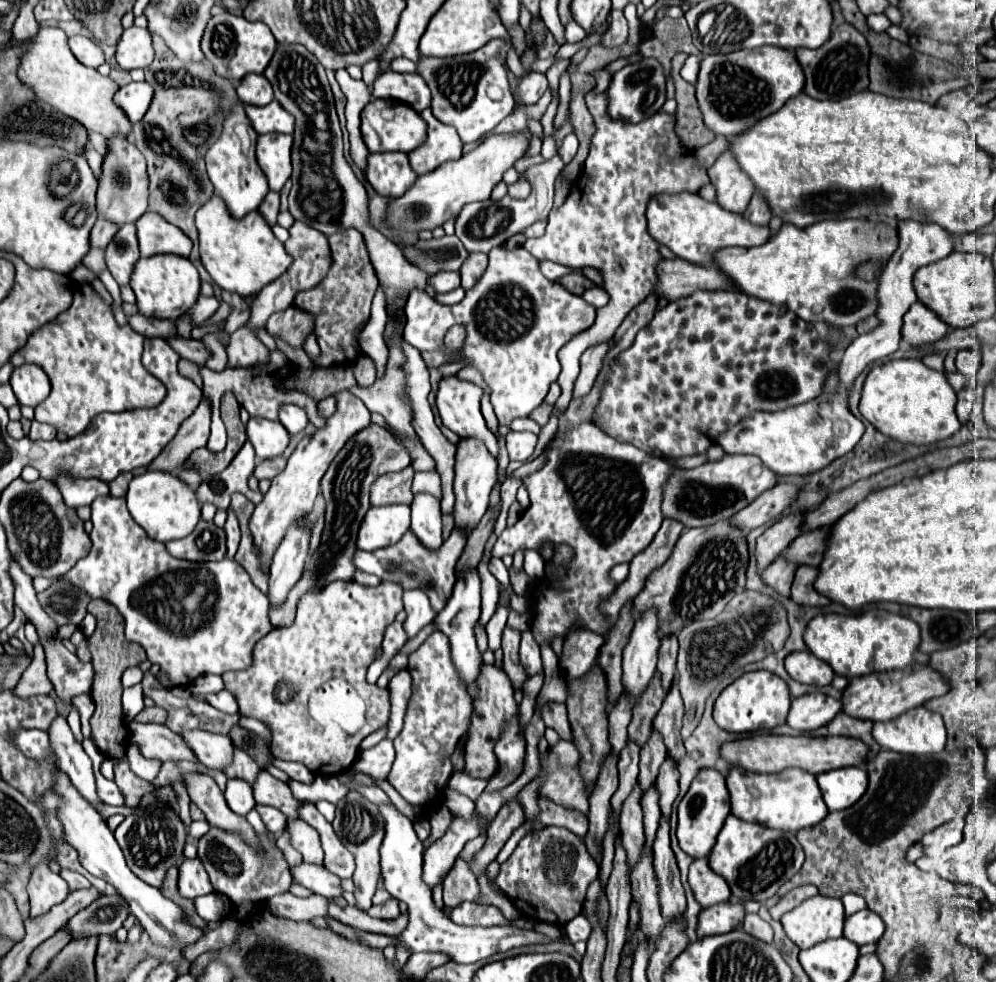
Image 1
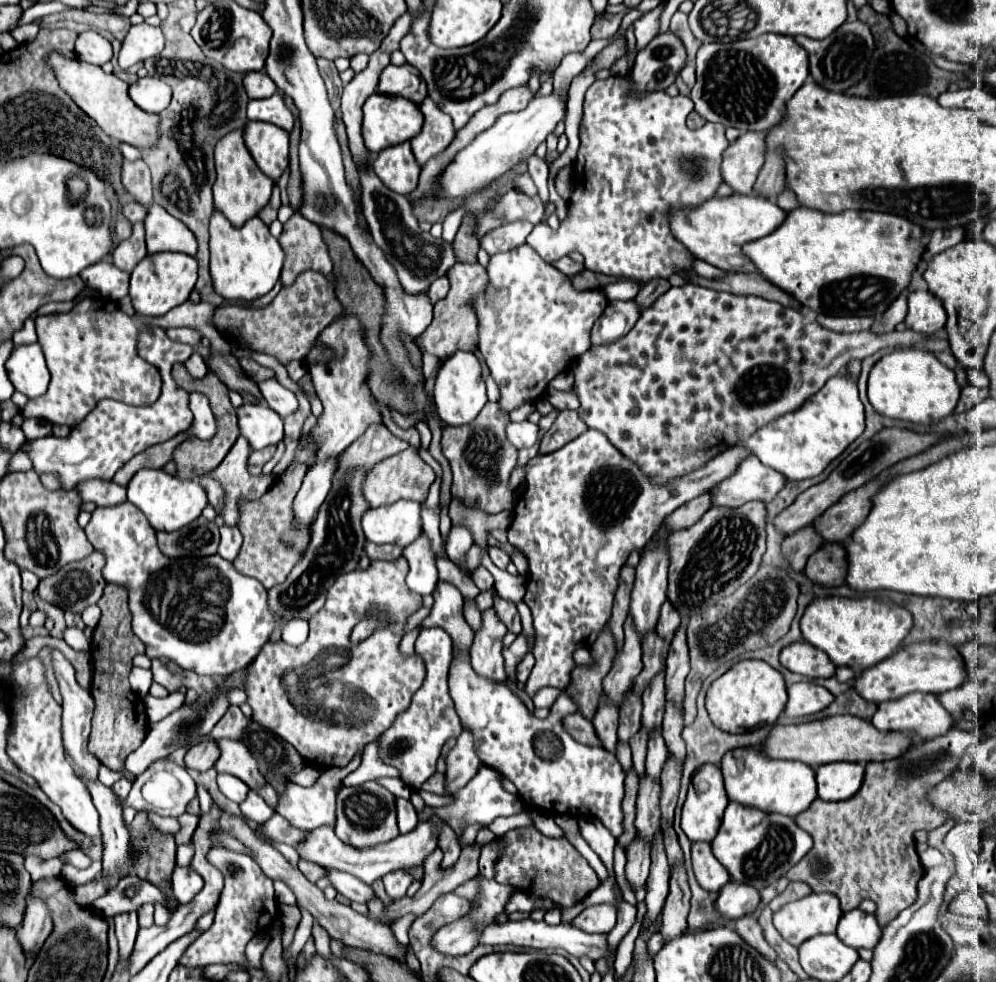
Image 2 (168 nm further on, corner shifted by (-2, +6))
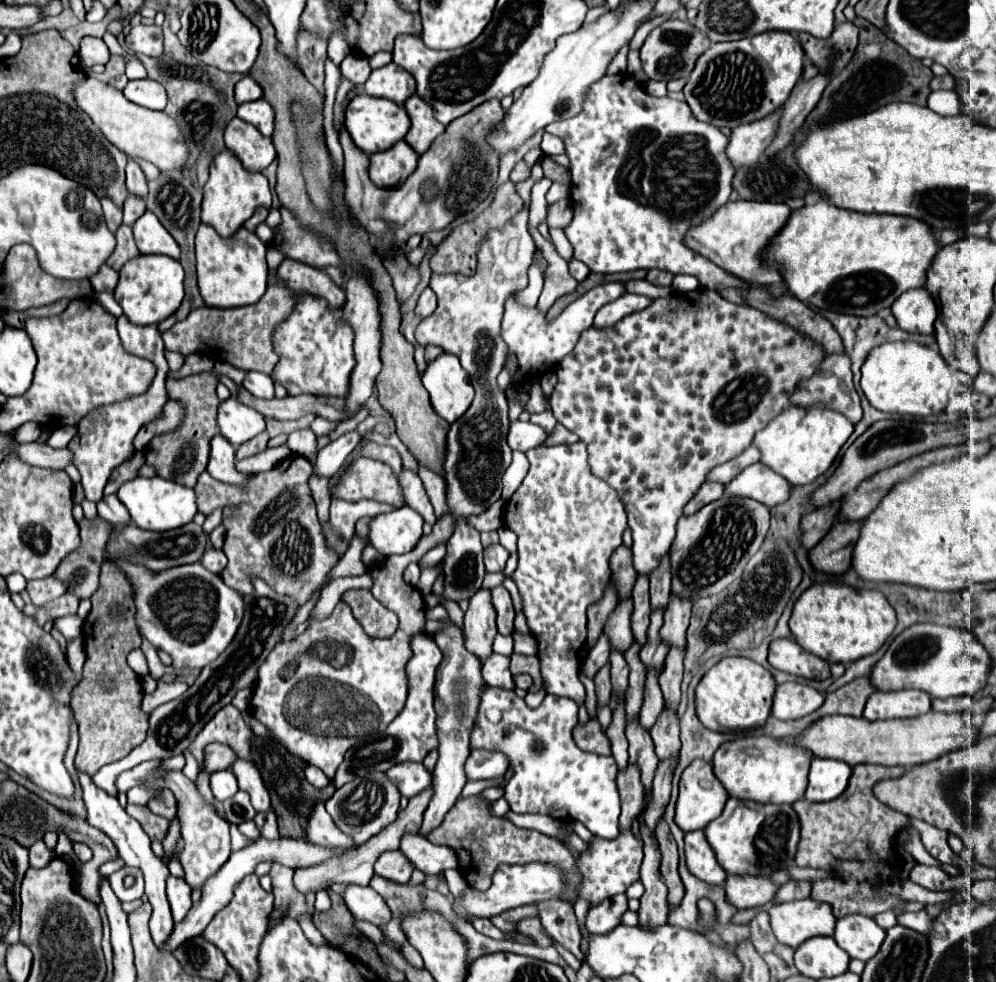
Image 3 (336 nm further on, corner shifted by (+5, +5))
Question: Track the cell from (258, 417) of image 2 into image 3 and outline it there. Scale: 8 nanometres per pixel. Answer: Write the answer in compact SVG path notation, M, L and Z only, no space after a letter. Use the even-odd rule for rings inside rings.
M229 397L227 401L219 403L217 409L217 425L221 435L233 445L239 447L241 443L253 439L261 431L265 431L265 419L259 411L249 409L239 399Z

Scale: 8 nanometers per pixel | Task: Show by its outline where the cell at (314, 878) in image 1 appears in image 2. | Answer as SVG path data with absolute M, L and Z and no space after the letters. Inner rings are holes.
M328 868L328 870L326 870L326 876L328 876L330 884L332 884L340 894L344 894L348 900L352 900L352 902L362 902L362 904L366 904L366 902L374 896L372 888L370 888L368 884L360 882L360 880L358 880L356 876L352 876L352 874L346 874L346 872L336 870L336 868Z

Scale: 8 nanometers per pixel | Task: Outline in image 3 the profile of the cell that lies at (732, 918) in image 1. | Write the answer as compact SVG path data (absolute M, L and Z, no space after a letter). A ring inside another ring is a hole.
M731 875L725 881L727 899L737 909L749 909L773 901L777 885L771 877L753 877L753 875Z

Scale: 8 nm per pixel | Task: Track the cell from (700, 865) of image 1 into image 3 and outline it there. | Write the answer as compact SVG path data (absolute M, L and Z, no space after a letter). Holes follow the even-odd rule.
M701 829L685 833L685 857L687 857L687 867L695 877L707 881L709 885L725 883L727 873L719 865L715 851L705 839L705 833Z

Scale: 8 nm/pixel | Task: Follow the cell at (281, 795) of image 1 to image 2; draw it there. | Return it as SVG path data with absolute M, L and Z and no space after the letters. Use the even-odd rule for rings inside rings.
M362 752L356 754L352 758L352 762L344 768L328 768L320 774L320 778L316 780L316 784L304 788L304 786L298 786L298 784L286 784L284 792L278 794L278 804L276 804L276 812L280 816L284 816L288 822L292 822L292 826L296 828L302 828L302 830L314 830L322 824L332 824L336 822L336 816L334 816L334 796L338 794L338 788L342 784L342 778L348 776L352 770L356 770L362 762Z

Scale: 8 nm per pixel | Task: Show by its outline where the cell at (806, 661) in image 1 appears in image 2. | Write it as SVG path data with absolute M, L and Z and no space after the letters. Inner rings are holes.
M808 642L788 644L780 654L780 662L790 672L808 678L832 678L836 672L836 666L830 662L830 658Z

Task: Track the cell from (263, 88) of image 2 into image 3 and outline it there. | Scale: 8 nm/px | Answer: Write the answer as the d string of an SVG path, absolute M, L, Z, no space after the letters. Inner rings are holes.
M245 75L237 85L235 85L235 101L247 103L247 101L257 101L261 99L263 91L257 87L257 83L253 83L253 79L249 79L249 75Z

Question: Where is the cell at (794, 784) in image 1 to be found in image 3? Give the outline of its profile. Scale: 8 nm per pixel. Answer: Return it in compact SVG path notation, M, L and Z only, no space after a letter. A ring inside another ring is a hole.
M769 735L741 737L727 741L713 755L713 771L727 789L729 797L749 799L757 803L795 803L807 787L807 773L813 753L797 747L793 741L775 739Z

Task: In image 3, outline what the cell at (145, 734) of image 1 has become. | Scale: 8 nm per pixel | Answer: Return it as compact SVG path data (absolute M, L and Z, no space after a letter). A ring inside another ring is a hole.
M211 743L205 747L205 771L221 771L229 769L237 759L237 753L225 743Z

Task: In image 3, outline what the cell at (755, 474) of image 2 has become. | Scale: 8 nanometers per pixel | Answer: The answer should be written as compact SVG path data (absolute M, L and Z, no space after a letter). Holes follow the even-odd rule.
M755 463L745 467L729 485L727 493L737 497L751 497L755 501L761 501L767 507L775 507L779 503L785 503L791 495L791 485L775 473L769 467L763 467L763 463Z

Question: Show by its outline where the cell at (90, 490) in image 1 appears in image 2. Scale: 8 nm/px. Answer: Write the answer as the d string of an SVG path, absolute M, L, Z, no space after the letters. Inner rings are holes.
M90 478L76 486L82 502L94 502L96 506L114 506L126 500L126 488L108 480Z

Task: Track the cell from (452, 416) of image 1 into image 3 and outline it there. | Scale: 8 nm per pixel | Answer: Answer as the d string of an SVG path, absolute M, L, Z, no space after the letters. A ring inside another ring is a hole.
M443 353L427 363L423 385L431 395L431 405L447 423L457 421L473 401L473 385L459 359Z

